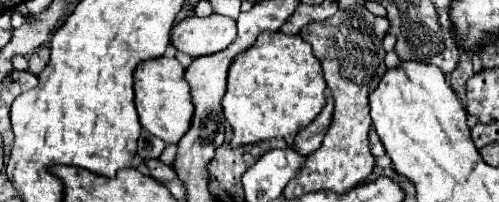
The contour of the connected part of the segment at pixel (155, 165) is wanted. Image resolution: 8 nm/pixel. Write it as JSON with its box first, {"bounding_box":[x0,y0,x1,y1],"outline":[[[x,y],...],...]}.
{"bounding_box":[147,160,175,180],"outline":[[[147,160],[147,168],[151,170],[151,176],[157,180],[173,180],[175,170],[171,166],[165,166],[161,160]]]}

